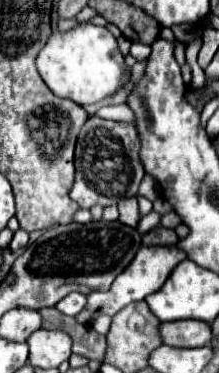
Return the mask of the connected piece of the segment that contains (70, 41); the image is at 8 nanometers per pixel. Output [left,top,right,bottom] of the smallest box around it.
[36,23,124,105]

